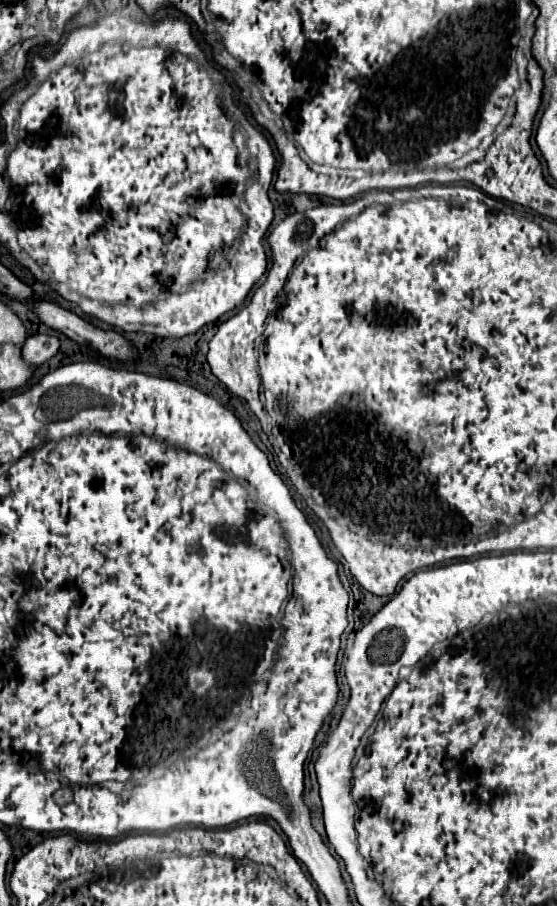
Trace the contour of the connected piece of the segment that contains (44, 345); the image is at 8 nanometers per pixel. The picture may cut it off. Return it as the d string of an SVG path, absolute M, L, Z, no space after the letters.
M34 334L28 336L22 344L22 360L26 364L42 364L46 360L50 360L58 350L58 338L56 336L48 336L48 334Z

